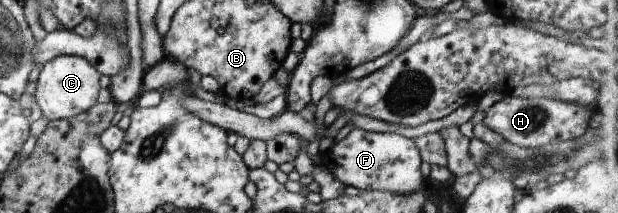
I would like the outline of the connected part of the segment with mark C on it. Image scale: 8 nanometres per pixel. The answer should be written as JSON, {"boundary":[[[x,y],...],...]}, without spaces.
{"boundary":[[[60,55],[49,60],[36,81],[35,100],[42,110],[42,118],[49,122],[70,119],[86,112],[97,103],[100,78],[98,69],[85,58],[76,55]]]}

